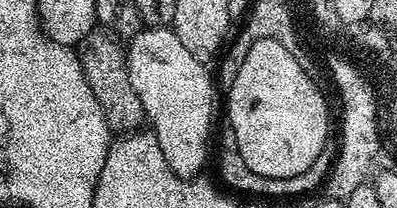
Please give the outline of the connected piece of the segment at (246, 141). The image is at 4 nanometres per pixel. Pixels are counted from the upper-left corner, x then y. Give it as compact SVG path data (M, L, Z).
M265 39L257 40L247 52L235 81L227 90L229 97L229 125L228 130L235 135L239 154L244 164L253 173L267 178L296 177L299 173L306 173L315 159L319 157L324 142L331 136L329 129L329 107L321 96L322 88L313 82L300 67L295 56L279 43L279 41Z

